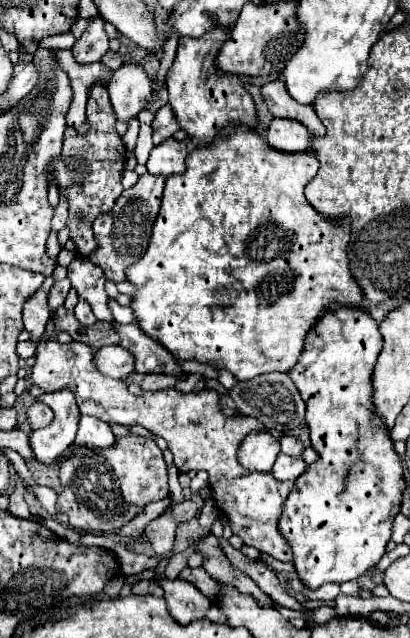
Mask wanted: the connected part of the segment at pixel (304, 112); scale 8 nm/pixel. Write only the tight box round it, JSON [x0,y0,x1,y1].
[262,80,324,136]

